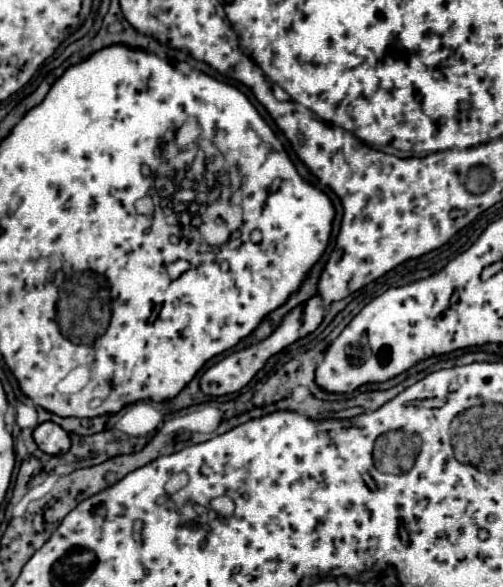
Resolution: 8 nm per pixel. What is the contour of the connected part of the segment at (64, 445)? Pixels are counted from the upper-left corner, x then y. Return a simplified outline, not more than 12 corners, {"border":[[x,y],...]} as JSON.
{"border":[[55,422],[33,430],[35,444],[45,454],[65,454],[69,434]]}

